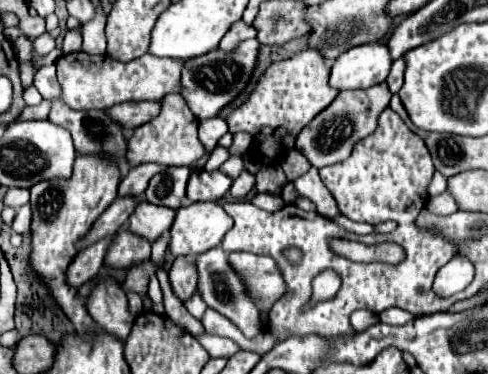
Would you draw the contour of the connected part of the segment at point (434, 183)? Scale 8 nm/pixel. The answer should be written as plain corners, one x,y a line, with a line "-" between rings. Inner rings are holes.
436,171
434,177
432,177
432,181
430,181
430,185
428,185
428,195
430,195
430,197
432,197
432,195
440,195
440,193
446,189
446,185
448,185
448,179
442,177
442,175

